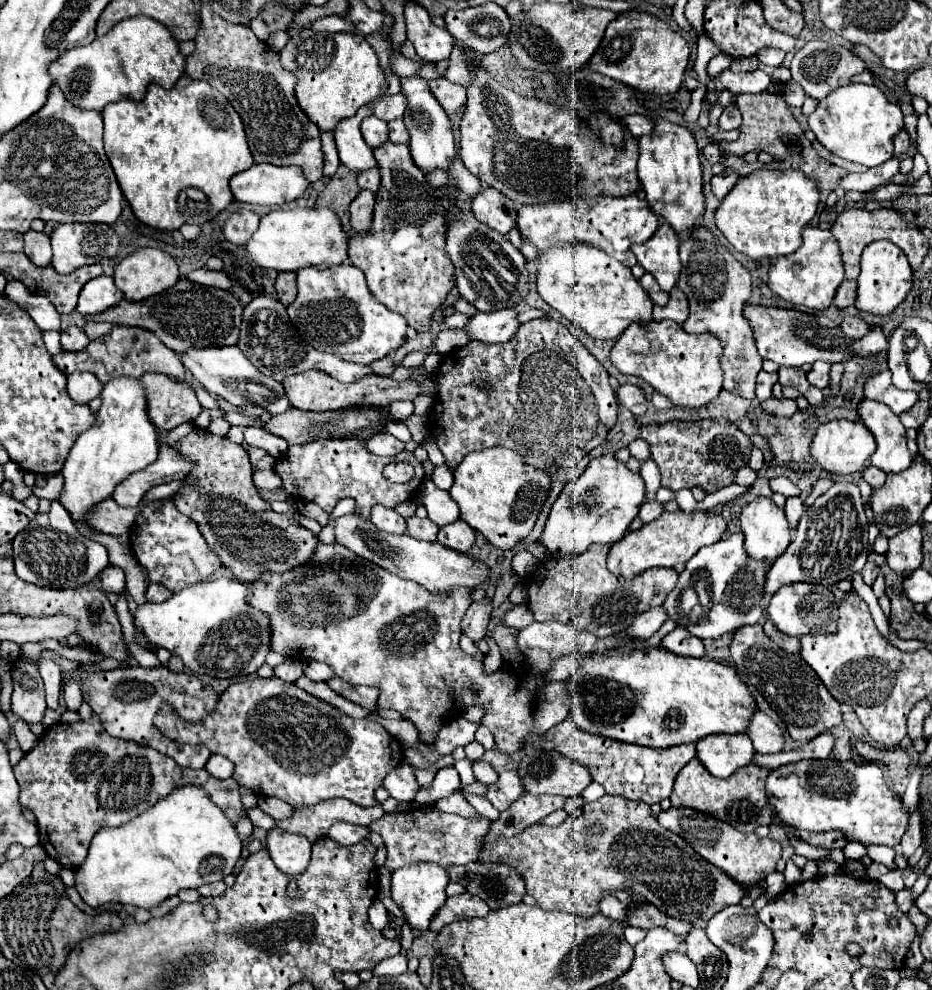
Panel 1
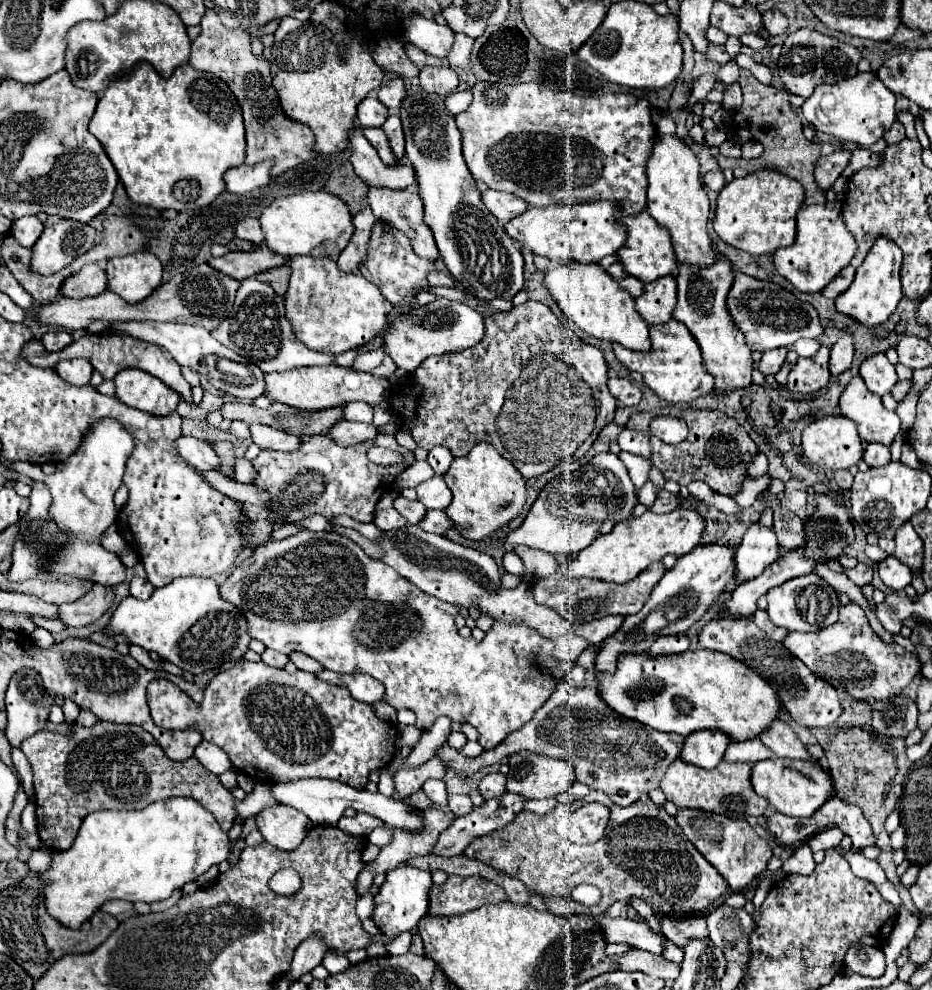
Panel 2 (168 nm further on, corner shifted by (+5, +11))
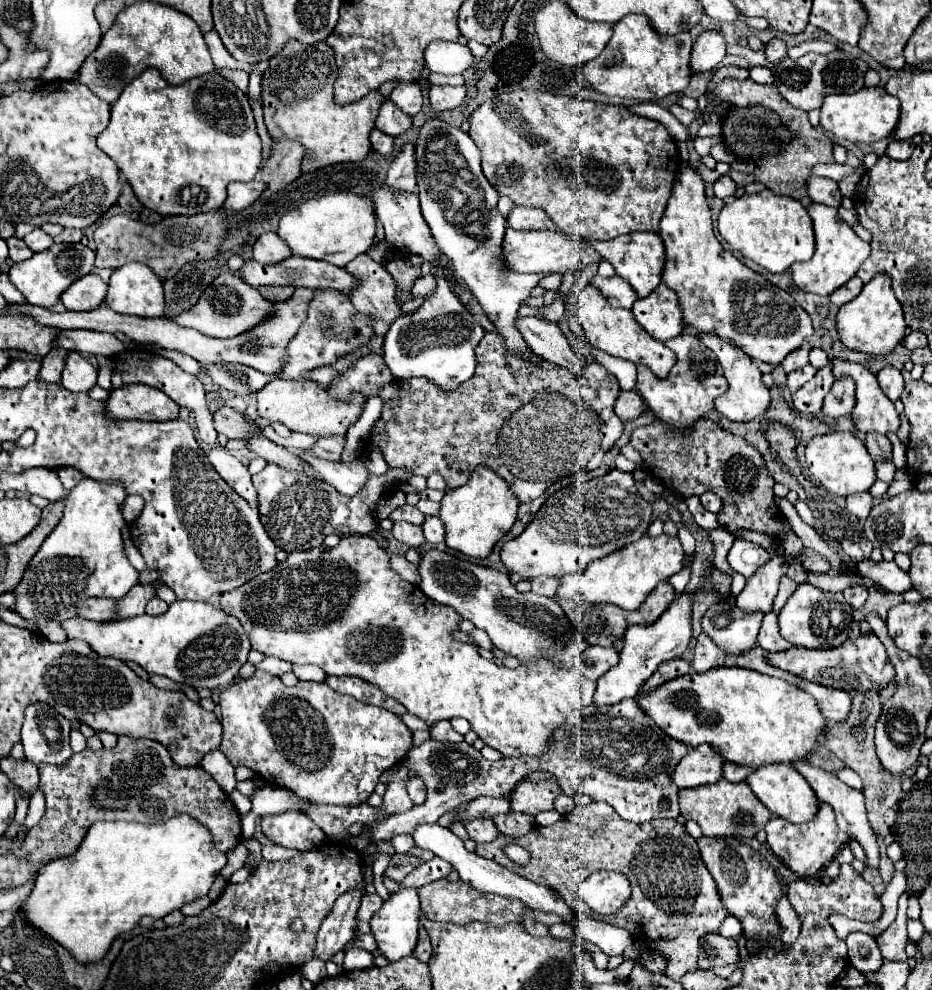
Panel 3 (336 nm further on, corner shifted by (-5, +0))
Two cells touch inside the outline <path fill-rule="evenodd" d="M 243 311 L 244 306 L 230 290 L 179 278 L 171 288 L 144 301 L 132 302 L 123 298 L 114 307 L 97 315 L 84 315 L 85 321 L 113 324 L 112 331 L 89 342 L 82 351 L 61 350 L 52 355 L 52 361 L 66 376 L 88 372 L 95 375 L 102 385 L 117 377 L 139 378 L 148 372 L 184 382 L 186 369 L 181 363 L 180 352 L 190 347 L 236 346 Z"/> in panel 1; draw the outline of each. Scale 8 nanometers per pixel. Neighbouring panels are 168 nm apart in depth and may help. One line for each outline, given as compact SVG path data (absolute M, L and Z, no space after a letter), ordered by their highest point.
M179 278L171 288L144 301L132 302L123 298L114 307L97 315L84 315L84 318L85 321L106 322L113 326L137 327L151 331L165 346L180 354L190 347L236 346L243 311L244 306L230 290L198 285L186 278Z
M113 326L112 331L89 342L82 351L61 352L52 355L52 361L59 371L66 376L76 372L88 372L95 375L102 385L117 377L139 378L144 373L160 373L180 382L185 381L185 366L181 363L180 354L165 346L155 334L137 327Z

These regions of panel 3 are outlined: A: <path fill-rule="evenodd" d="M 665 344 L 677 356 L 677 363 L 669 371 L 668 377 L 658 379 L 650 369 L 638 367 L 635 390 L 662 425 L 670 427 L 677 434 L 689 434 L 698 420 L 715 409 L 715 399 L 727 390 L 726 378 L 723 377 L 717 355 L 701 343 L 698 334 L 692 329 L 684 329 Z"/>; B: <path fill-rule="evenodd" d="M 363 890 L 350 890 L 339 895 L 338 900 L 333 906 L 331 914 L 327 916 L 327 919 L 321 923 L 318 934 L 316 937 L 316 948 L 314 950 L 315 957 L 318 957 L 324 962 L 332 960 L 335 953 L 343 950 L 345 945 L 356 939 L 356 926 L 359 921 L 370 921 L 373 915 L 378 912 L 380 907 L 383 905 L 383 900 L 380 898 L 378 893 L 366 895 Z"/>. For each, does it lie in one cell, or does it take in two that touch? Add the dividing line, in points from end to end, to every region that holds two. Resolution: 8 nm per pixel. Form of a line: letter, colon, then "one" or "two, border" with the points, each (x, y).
A: one
B: two, border (365, 894), (360, 899), (355, 914), (357, 921)

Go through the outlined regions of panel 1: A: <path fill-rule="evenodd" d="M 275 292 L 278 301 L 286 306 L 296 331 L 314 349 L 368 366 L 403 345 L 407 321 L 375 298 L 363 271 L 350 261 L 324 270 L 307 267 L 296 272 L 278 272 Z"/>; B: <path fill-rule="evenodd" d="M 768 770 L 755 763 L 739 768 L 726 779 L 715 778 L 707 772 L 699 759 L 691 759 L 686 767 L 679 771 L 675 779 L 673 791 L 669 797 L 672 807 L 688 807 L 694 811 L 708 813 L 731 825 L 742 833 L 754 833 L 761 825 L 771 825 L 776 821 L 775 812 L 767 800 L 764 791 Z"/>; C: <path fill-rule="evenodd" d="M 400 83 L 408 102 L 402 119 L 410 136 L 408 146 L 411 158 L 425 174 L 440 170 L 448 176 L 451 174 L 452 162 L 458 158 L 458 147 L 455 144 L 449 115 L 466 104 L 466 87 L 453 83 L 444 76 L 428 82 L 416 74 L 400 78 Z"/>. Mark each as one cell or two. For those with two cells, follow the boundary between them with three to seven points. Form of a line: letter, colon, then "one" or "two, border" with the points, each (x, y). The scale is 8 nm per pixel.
A: two, border (296, 272), (296, 295), (286, 306)
B: one
C: two, border (428, 82), (427, 88), (430, 93), (448, 115)

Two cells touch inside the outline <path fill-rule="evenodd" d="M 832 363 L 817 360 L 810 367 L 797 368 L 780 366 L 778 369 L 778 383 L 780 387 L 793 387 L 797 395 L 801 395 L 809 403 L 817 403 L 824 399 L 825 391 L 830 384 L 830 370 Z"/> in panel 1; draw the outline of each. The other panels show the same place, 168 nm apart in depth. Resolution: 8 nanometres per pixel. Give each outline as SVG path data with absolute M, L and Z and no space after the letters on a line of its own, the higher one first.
M817 360L813 365L807 367L806 379L807 382L822 391L827 391L830 384L830 370L832 363L827 361Z
M780 366L778 369L778 383L780 387L793 387L797 395L801 395L809 403L817 403L824 399L825 391L811 386L806 379L807 369L805 367Z

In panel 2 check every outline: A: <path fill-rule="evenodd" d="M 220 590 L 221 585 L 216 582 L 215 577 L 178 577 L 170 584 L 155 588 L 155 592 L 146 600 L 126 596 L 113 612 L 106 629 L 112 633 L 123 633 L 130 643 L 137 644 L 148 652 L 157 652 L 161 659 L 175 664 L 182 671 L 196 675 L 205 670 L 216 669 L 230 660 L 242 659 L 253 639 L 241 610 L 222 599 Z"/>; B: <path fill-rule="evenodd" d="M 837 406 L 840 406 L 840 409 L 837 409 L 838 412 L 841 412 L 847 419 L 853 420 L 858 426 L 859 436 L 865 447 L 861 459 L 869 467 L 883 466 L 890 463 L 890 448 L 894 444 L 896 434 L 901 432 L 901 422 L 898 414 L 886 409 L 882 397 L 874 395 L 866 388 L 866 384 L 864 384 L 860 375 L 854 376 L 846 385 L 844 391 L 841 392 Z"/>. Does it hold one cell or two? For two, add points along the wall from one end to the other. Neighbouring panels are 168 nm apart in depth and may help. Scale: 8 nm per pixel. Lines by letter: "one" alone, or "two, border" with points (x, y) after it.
A: one
B: two, border (864, 444), (880, 443), (889, 449)

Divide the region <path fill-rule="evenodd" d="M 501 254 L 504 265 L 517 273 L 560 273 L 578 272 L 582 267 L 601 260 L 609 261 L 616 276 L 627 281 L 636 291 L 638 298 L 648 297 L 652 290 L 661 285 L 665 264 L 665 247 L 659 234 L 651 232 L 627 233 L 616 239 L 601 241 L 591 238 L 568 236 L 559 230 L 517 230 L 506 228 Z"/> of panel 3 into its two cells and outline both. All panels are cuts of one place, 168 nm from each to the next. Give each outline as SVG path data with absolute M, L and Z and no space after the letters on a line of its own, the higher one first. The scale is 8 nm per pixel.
M506 228L501 254L504 265L517 273L560 273L578 272L582 267L602 260L598 252L588 244L574 240L559 230L517 230Z
M635 231L627 233L627 235L619 235L616 239L608 241L577 236L573 236L573 239L588 244L601 255L602 260L609 261L616 270L616 276L627 281L633 291L636 291L638 298L648 297L655 287L661 285L662 270L664 270L665 264L665 247L659 234Z

